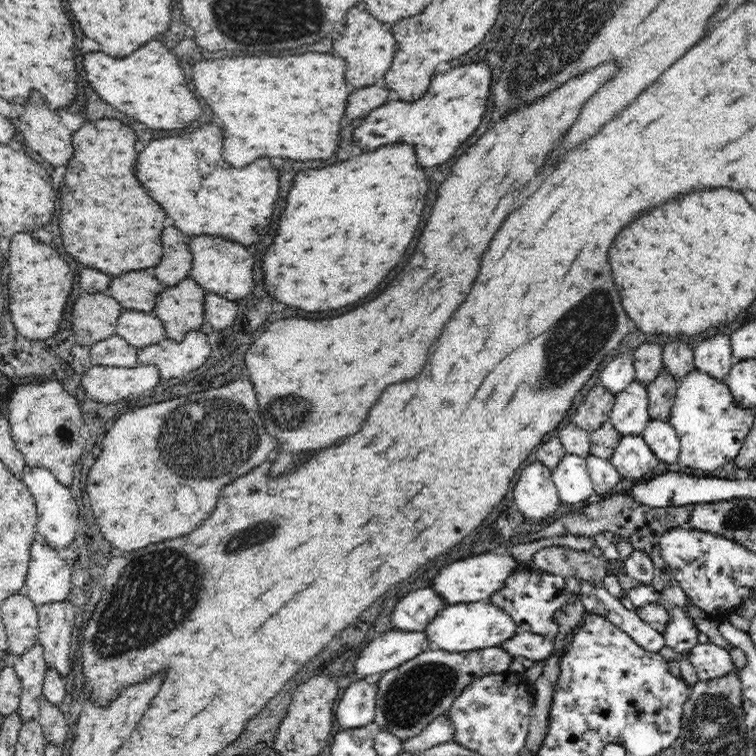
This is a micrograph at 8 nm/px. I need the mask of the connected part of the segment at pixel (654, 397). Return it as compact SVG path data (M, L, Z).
M663 367L658 376L650 381L650 384L647 384L650 420L666 421L669 419L676 390L677 381Z

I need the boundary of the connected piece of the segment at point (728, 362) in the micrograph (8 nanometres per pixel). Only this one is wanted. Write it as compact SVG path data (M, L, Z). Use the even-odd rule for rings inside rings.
M717 333L694 348L695 369L723 382L739 360L732 355L731 336Z

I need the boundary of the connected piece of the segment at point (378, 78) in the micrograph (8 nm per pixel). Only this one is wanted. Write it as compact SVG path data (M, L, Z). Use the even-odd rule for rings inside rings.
M352 8L346 18L348 22L346 22L342 37L339 40L333 40L334 48L332 48L334 55L342 57L348 64L346 82L360 89L384 82L384 74L388 72L394 60L395 42L390 26L374 20L374 16L358 8Z

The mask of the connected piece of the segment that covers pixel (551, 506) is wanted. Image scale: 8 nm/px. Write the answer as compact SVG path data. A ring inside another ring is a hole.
M538 460L522 470L513 495L518 510L530 522L539 524L555 517L561 503L551 470Z

